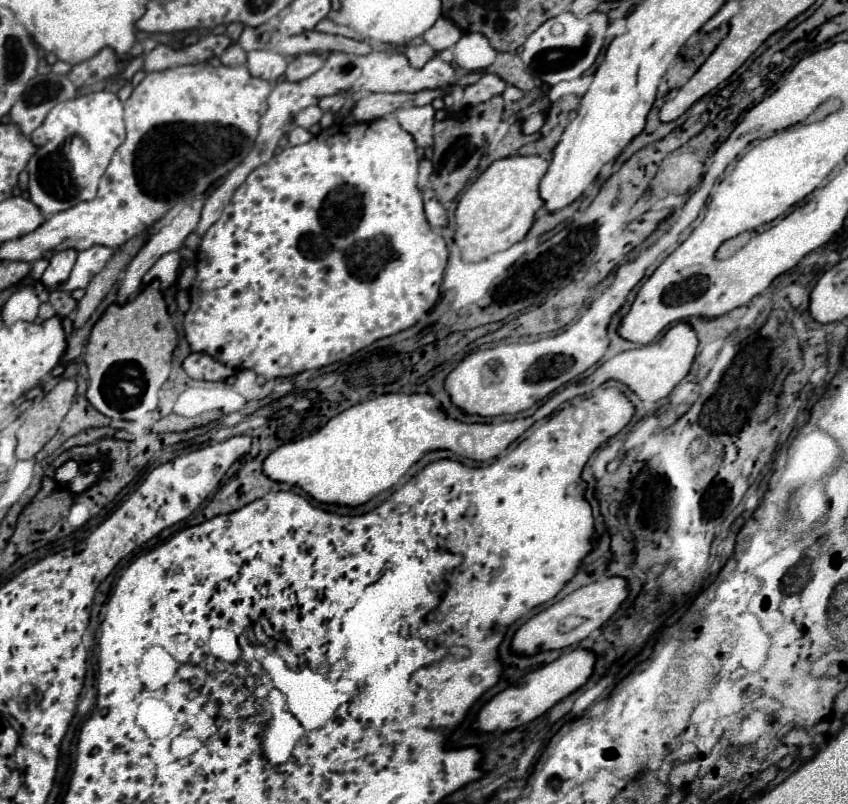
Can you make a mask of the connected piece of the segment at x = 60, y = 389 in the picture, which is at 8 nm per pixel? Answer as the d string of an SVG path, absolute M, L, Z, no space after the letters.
M62 379L44 399L28 413L26 421L16 433L16 457L32 459L60 429L62 419L66 417L72 399L76 393L74 379Z

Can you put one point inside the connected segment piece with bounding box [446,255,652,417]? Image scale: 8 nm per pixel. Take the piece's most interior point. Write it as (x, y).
(508, 379)

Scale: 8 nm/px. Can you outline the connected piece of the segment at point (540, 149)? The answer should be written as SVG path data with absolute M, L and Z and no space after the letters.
M548 135L544 139L540 139L540 141L534 141L530 145L524 145L518 153L522 153L522 155L542 155L542 157L550 159L554 145L556 145L556 137L554 135Z

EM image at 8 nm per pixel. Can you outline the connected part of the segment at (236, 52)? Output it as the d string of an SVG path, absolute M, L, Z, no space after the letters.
M232 43L232 45L222 53L220 61L222 61L224 65L230 65L230 67L234 67L234 65L244 65L244 63L246 63L246 51L244 51L238 43Z

